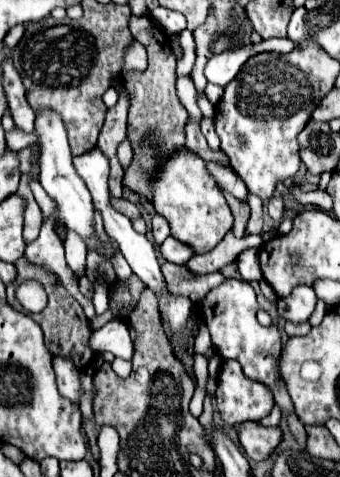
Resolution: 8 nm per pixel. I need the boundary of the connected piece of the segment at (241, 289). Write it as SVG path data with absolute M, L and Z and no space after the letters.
M227 279L221 287L213 289L211 293L207 293L207 297L201 301L199 305L199 313L203 315L209 331L211 331L211 339L215 349L219 351L219 355L223 359L235 359L241 363L245 377L249 377L251 381L259 381L263 383L275 399L275 405L281 411L287 411L287 425L291 435L295 437L295 441L305 447L307 445L307 433L303 423L299 421L299 417L295 415L293 403L285 391L283 381L279 379L277 373L277 357L281 353L281 333L275 325L271 327L263 327L259 325L255 313L257 313L259 305L255 299L255 291L247 281L241 279Z

